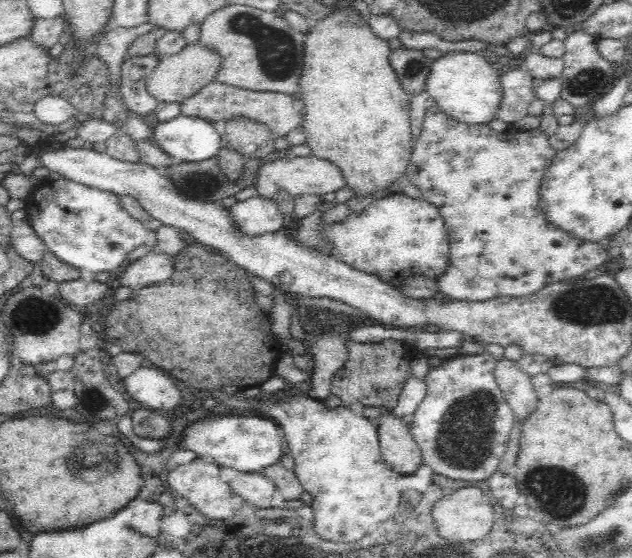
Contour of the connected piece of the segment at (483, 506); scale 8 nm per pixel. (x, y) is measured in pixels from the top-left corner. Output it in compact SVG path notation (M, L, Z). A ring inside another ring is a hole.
M464 486L434 505L432 516L452 540L484 538L496 521L492 504L478 486Z

